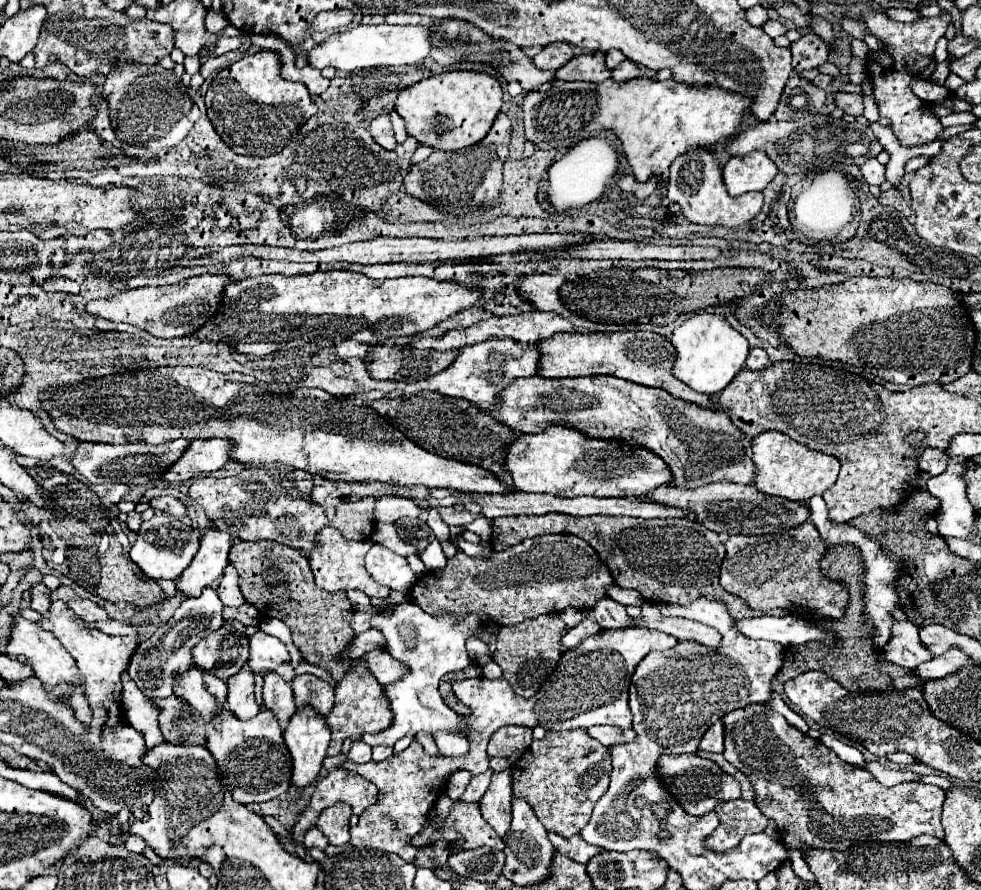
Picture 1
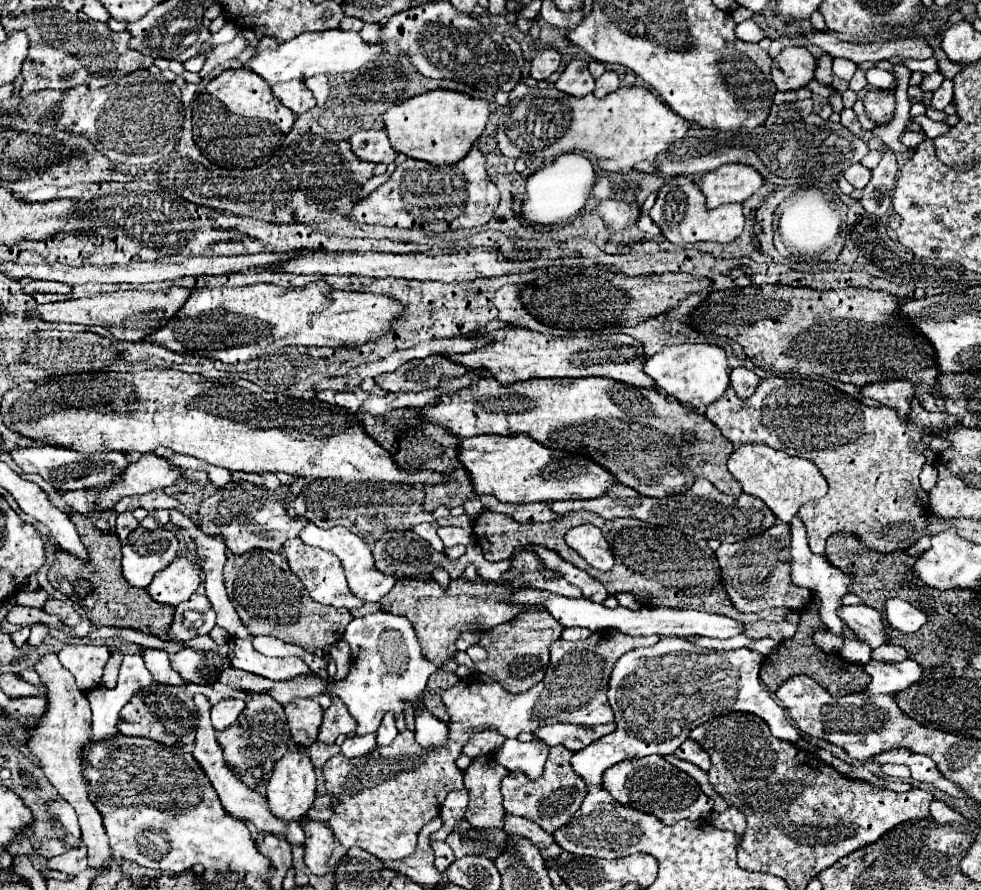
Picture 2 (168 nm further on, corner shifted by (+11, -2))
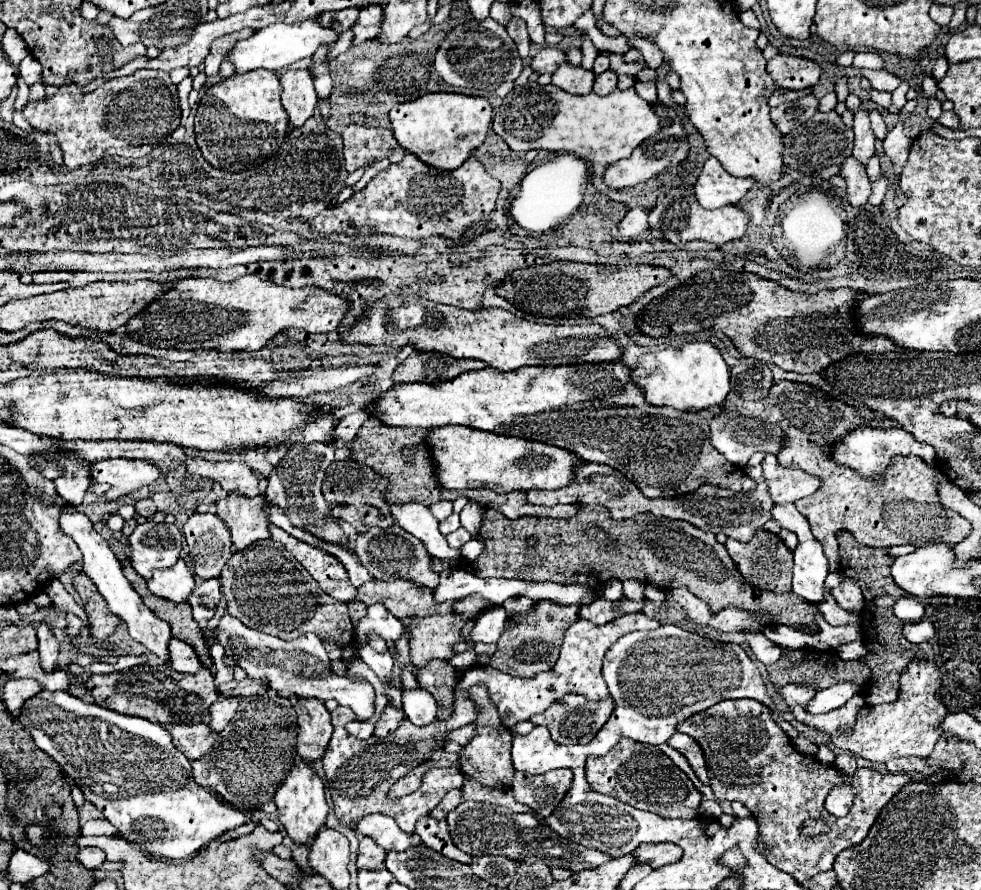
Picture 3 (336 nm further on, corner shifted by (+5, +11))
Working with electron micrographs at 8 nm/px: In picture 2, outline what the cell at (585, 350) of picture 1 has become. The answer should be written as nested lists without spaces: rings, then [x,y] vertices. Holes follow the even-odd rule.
[[[502,327],[498,331],[486,331],[486,337],[490,345],[484,345],[482,349],[464,353],[464,355],[448,355],[450,361],[464,365],[466,369],[478,369],[482,375],[492,375],[500,385],[526,381],[534,377],[610,377],[614,381],[622,381],[636,387],[654,389],[654,381],[646,377],[644,373],[644,347],[622,333],[614,335],[594,335],[594,337],[554,337],[554,335],[542,335],[538,331],[520,329],[520,327]]]

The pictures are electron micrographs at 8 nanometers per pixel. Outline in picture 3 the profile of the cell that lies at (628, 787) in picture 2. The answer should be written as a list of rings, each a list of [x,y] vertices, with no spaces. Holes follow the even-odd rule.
[[[620,740],[620,744],[616,744],[616,748],[612,748],[612,752],[608,752],[606,756],[588,758],[586,778],[592,786],[592,790],[616,796],[616,798],[624,800],[626,804],[636,806],[638,810],[648,810],[648,812],[654,812],[664,818],[696,818],[698,806],[704,800],[702,794],[698,792],[698,788],[692,784],[692,780],[666,754],[662,754],[658,750],[658,746],[640,744],[640,742],[632,742],[632,740]]]

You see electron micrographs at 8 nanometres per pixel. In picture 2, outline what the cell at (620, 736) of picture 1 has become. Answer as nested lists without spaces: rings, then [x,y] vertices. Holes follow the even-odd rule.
[[[556,723],[556,725],[544,725],[540,729],[534,731],[534,735],[538,739],[542,739],[544,743],[552,745],[562,745],[570,751],[580,751],[586,745],[590,745],[592,741],[612,733],[616,729],[614,723],[606,723],[606,725],[572,725],[572,723]]]

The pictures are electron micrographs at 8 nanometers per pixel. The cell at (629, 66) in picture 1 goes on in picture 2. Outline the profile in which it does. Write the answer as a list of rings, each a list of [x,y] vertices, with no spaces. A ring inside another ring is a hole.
[[[606,71],[606,73],[604,73],[600,79],[596,79],[594,97],[598,97],[598,99],[606,97],[608,93],[612,93],[612,91],[616,91],[616,89],[618,89],[618,83],[620,83],[618,75],[616,75],[614,71]]]

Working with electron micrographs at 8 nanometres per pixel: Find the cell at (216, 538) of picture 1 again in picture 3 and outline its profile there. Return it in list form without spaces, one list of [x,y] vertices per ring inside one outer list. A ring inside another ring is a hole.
[[[178,558],[178,562],[170,568],[156,570],[148,580],[148,588],[152,594],[162,596],[172,602],[184,602],[194,588],[194,576],[188,564]]]

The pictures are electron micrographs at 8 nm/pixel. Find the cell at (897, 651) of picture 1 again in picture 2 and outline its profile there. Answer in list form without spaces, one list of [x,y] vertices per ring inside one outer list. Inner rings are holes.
[[[842,605],[838,609],[838,617],[854,631],[860,633],[860,637],[870,645],[870,647],[880,647],[888,643],[886,637],[886,625],[882,621],[882,615],[866,605]]]

